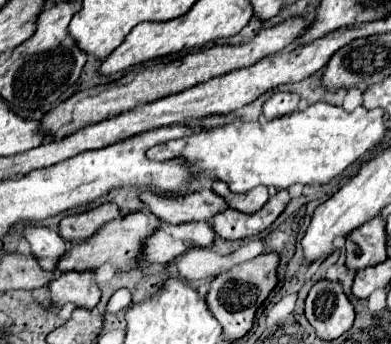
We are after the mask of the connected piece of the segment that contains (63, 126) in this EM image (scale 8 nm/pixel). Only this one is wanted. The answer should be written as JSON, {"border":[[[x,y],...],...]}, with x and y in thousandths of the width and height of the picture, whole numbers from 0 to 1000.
{"border":[[[747,49],[747,55],[726,61],[721,73],[665,90],[639,125],[624,125],[624,131],[552,131],[532,148],[481,154],[481,160],[471,160],[460,172],[445,172],[445,177],[430,177],[430,183],[394,183],[394,189],[373,189],[373,195],[363,195],[363,189],[343,195],[317,224],[307,224],[286,241],[271,241],[271,247],[251,247],[251,253],[225,259],[225,265],[199,265],[179,288],[159,294],[133,323],[123,323],[102,352],[113,398],[118,404],[169,398],[184,381],[205,381],[205,369],[230,369],[240,358],[256,358],[266,346],[297,340],[317,323],[332,323],[338,311],[353,311],[353,305],[414,288],[425,276],[471,265],[481,253],[496,253],[496,247],[506,247],[527,230],[542,230],[552,218],[573,218],[573,212],[598,206],[598,201],[639,195],[655,177],[665,177],[670,166],[742,137],[783,73],[788,73],[783,49]]]}

